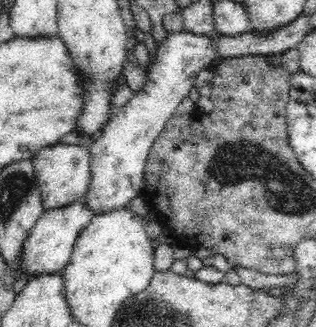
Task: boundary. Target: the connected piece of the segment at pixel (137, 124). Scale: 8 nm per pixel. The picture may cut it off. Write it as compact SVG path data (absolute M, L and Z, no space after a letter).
M180 30L171 33L166 42L158 42L156 57L150 59L145 67L148 81L144 89L118 110L101 134L94 137L93 146L89 147L92 178L85 200L88 207L94 209L94 214L128 205L132 198L140 194L147 154L182 99L190 94L200 70L207 69L221 58L218 54L220 36L218 31L202 35Z

